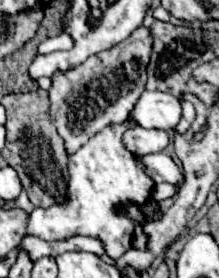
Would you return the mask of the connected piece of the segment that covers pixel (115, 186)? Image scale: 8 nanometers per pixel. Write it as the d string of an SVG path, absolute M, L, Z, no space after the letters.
M130 116L122 124L110 124L102 132L94 134L74 156L70 156L68 172L68 200L64 206L34 208L30 212L28 236L38 236L42 240L64 240L74 234L94 236L104 242L106 254L110 258L122 256L132 246L134 224L118 212L118 204L144 204L154 192L154 180L142 172L136 164L136 156L122 144L122 136L128 128L138 126Z

